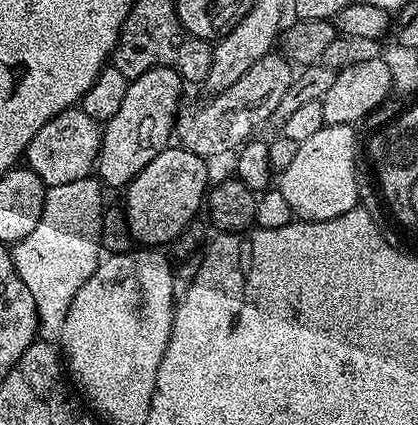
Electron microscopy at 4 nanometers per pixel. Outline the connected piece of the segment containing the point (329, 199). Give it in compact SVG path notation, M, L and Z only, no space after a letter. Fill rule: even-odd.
M326 124L312 138L298 145L296 159L288 165L288 170L280 173L280 191L288 206L292 206L298 220L327 220L340 218L340 214L348 214L348 210L359 207L358 200L358 136L353 124Z

